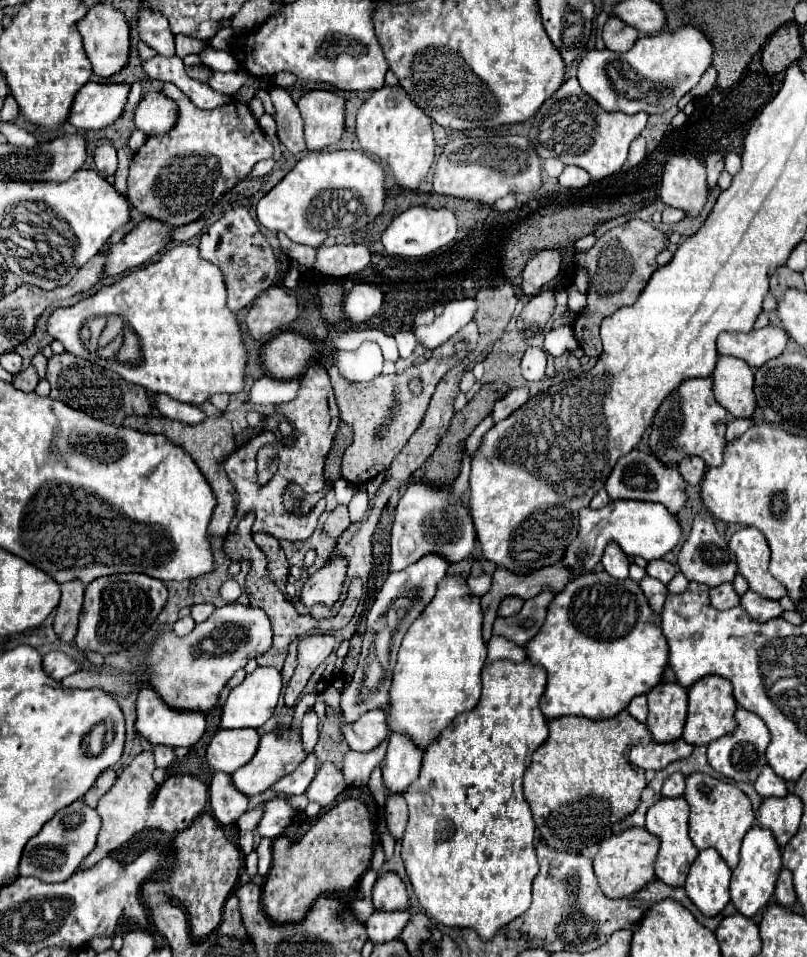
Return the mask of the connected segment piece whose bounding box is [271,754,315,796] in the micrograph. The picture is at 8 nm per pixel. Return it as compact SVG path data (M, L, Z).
M309 754L305 758L305 762L301 762L301 766L293 774L275 782L275 786L271 786L271 790L275 794L285 794L285 796L303 794L309 788L313 776L315 776L315 754Z

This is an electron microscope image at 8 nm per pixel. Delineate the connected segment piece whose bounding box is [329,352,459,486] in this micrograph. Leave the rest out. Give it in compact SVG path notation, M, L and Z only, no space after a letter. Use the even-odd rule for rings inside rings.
M433 352L431 360L421 366L409 366L403 374L393 374L393 376L381 374L379 378L375 378L371 382L361 382L361 384L349 384L339 376L337 368L329 368L329 378L331 378L333 390L335 390L341 420L351 424L351 428L355 432L351 446L347 446L347 450L343 454L343 478L347 482L359 486L359 484L365 484L371 478L375 478L383 468L389 468L393 458L401 452L401 448L407 444L407 440L419 428L439 378L445 376L445 372L449 368L453 368L457 362L459 362L459 354L441 356L439 352ZM413 378L423 380L423 390L417 396L409 390L409 382ZM397 386L399 386L401 400L405 400L405 404L401 404L399 414L393 414Z

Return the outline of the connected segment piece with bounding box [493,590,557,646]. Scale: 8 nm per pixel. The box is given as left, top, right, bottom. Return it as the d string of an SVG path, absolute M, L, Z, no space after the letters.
M543 590L537 598L525 600L523 610L511 618L497 618L493 626L493 634L505 636L519 646L525 646L543 626L549 602L553 602L557 594L553 590Z

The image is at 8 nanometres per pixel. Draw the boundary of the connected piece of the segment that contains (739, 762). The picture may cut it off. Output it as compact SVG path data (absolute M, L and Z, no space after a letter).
M737 708L735 720L737 720L735 732L713 740L709 744L707 758L709 758L709 764L713 766L715 772L719 772L719 774L723 774L723 776L727 776L735 782L755 782L757 776L761 774L763 766L767 764L765 750L769 746L771 734L769 734L765 722L759 716L753 714L753 712L747 712L745 708Z

